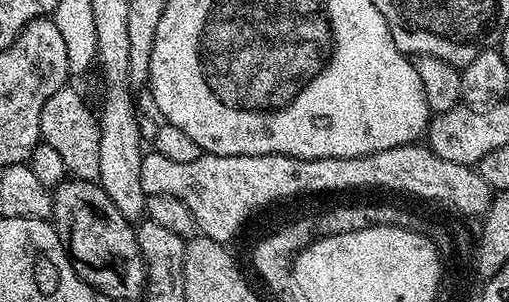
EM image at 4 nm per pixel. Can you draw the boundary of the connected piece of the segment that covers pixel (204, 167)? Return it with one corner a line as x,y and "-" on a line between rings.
414,142
404,144
398,148
391,150
379,150
375,154
367,154
366,156
352,156
351,158
315,158
314,160
300,160
294,156
210,156
202,154
199,158
195,158
195,162
171,162
171,158
163,158
163,154
149,150
142,155
141,169
139,170
139,178
146,196
151,194
171,194
171,198
179,198
179,202
184,202
187,210
191,210
191,214
195,214
195,222
199,229
200,235
214,239
215,242
223,245
230,243
229,239
256,214
260,208
265,208
268,204
273,204
276,200
285,200
288,196
301,196
304,192
345,192
348,188
390,188
393,192
410,192
413,196
418,196
421,200
434,200
437,204
446,204
449,208
454,208
457,212
462,212
465,216
477,216
488,212
491,203
491,189
487,186
487,182
483,182
483,178
478,174
476,167
468,164
460,164
459,162
447,162
447,158
439,158
424,143

